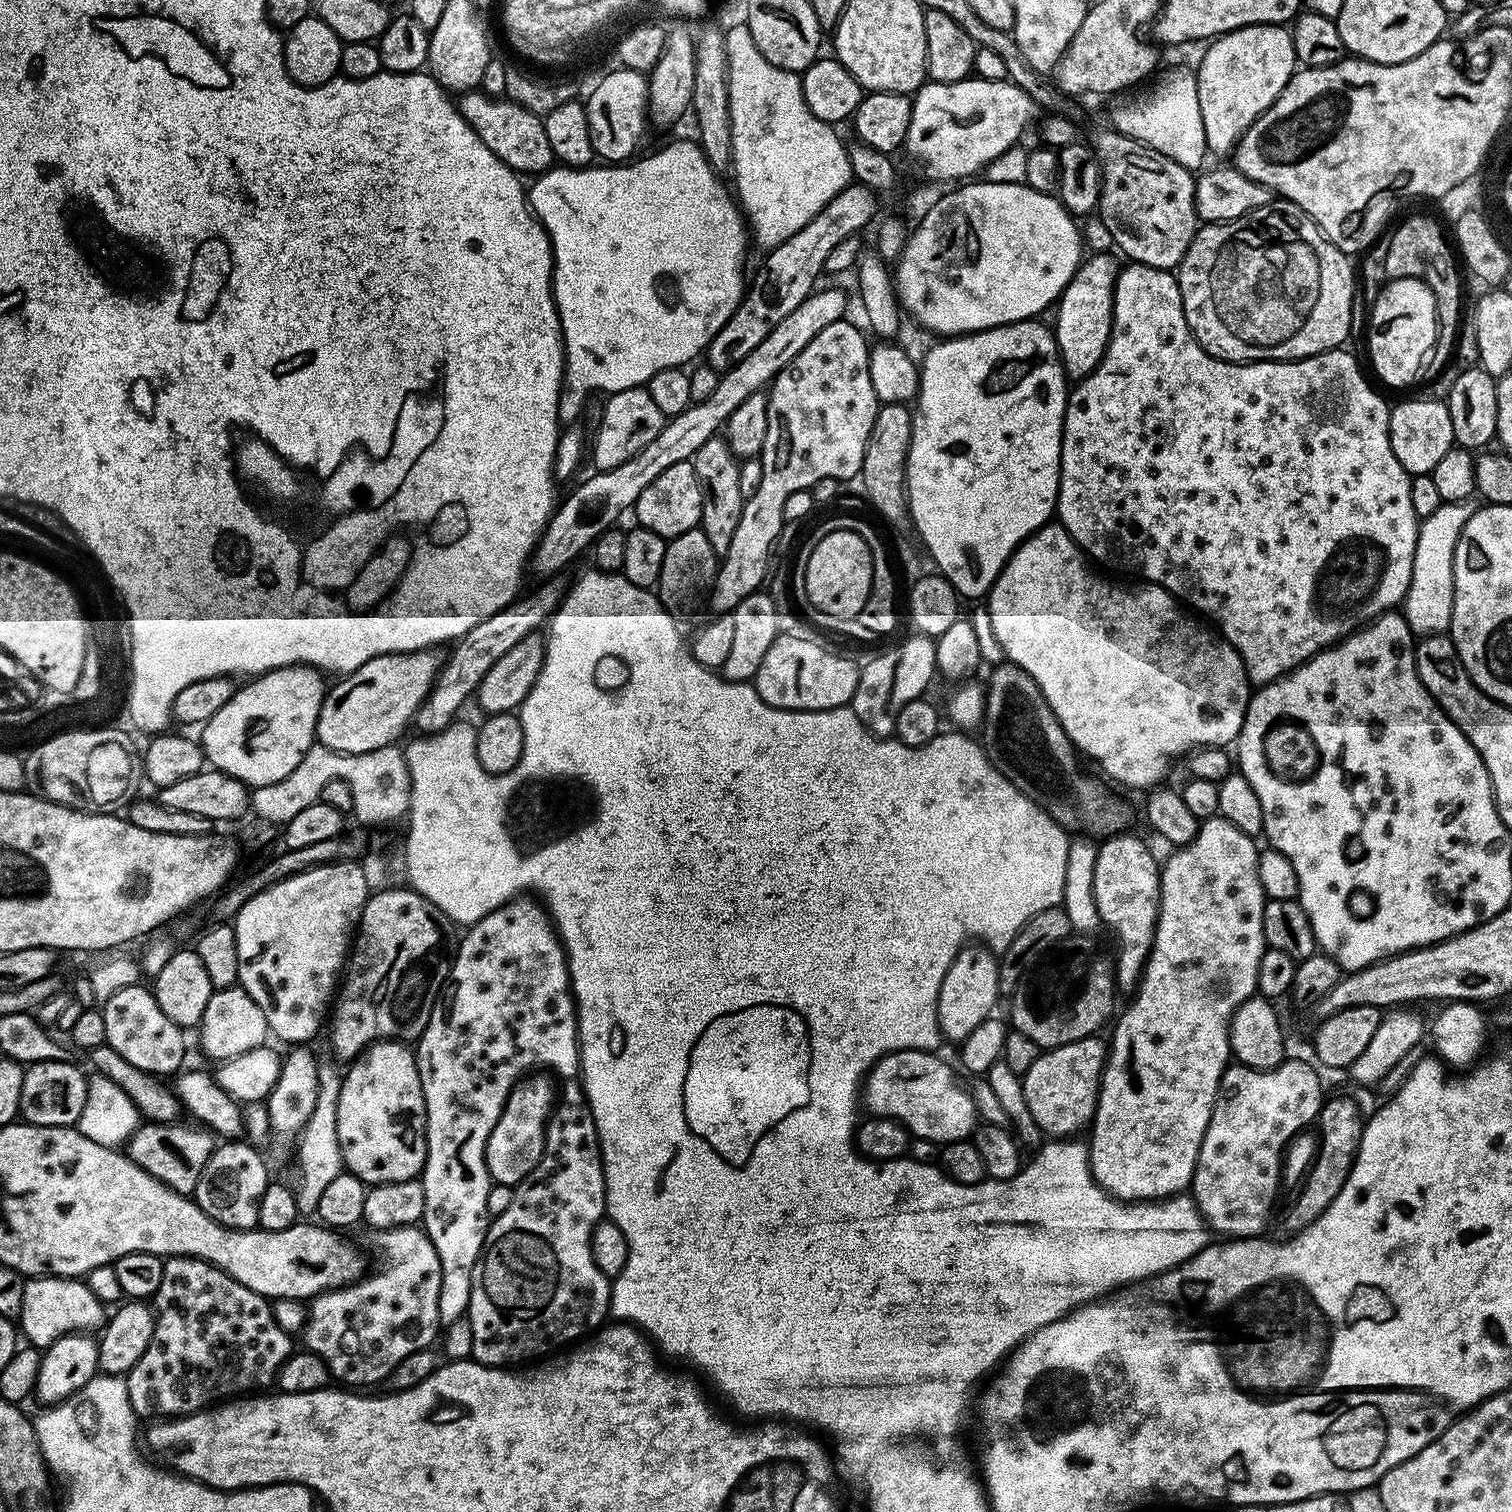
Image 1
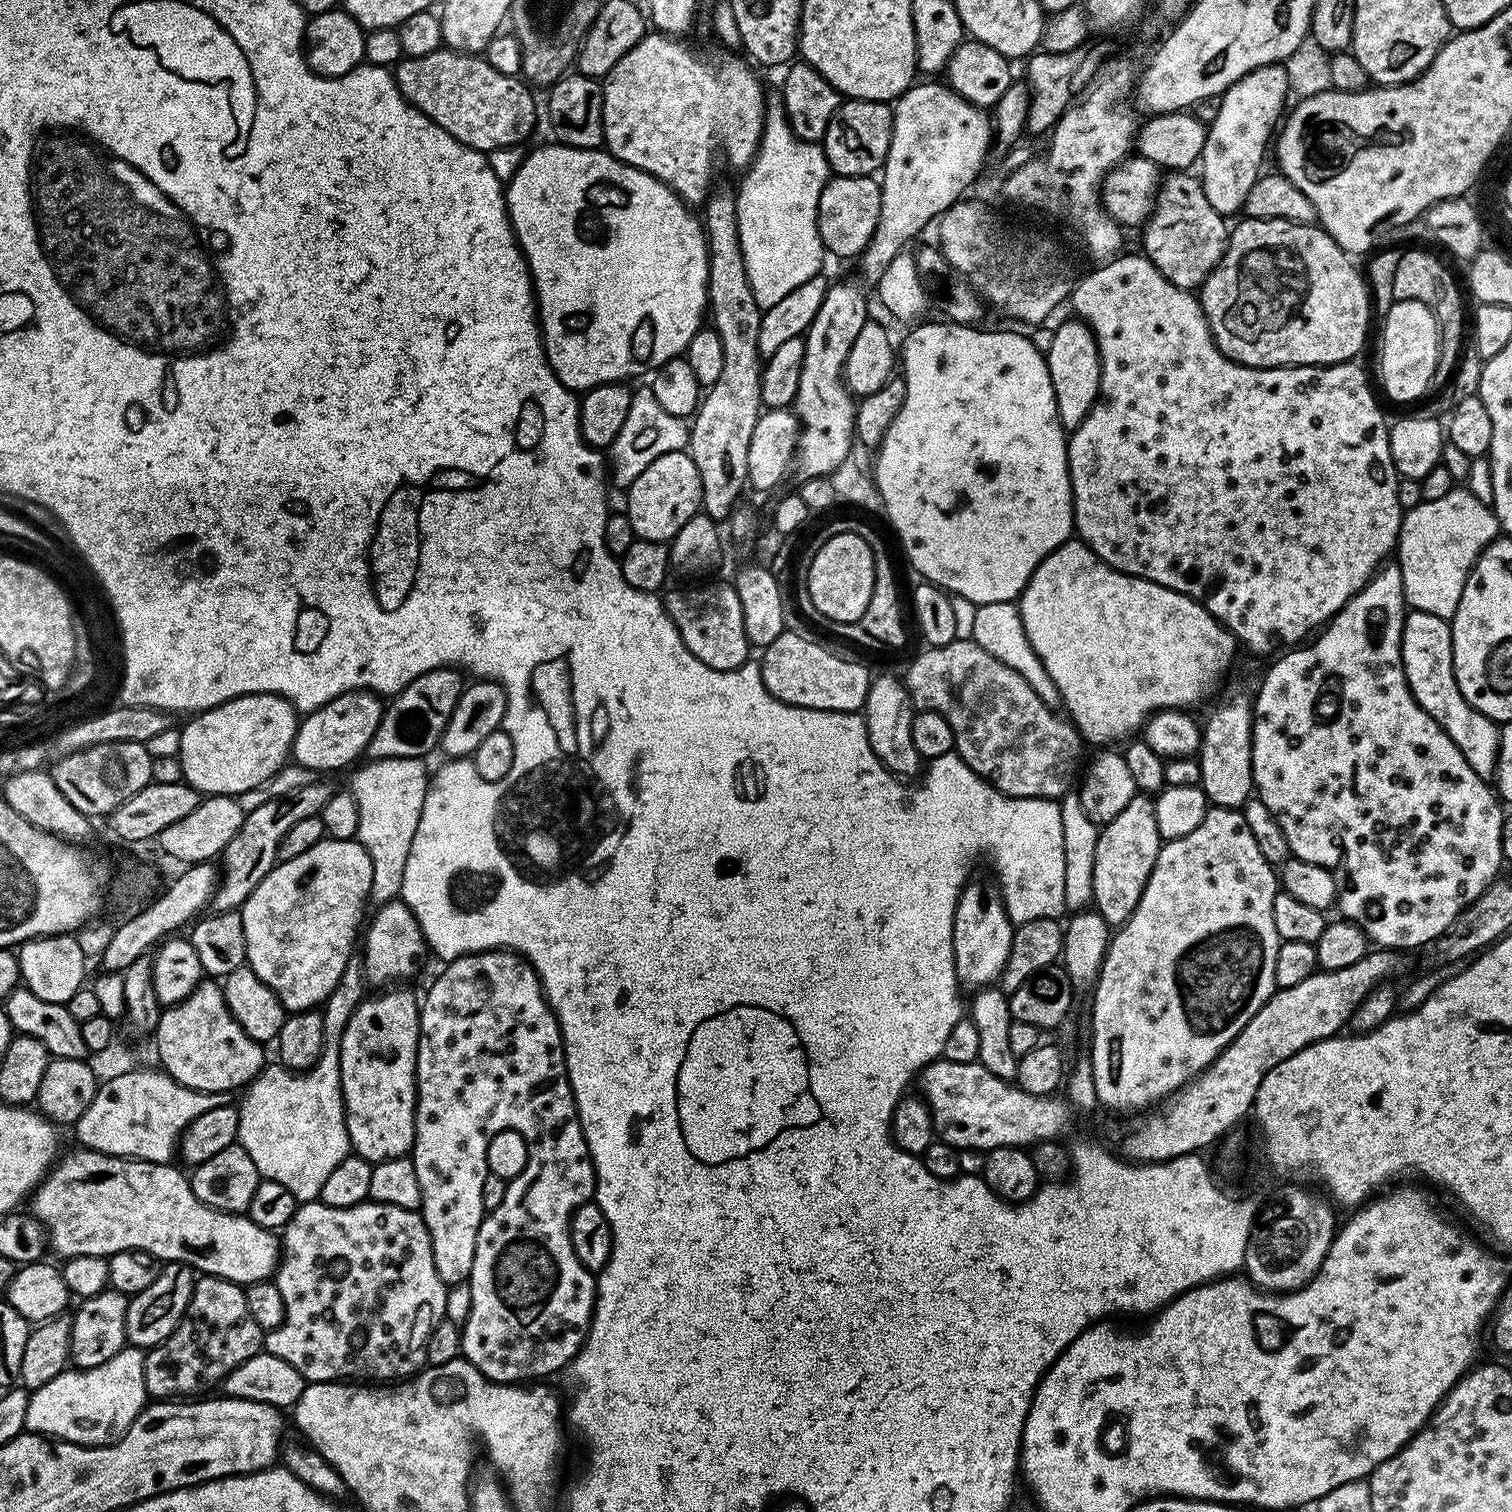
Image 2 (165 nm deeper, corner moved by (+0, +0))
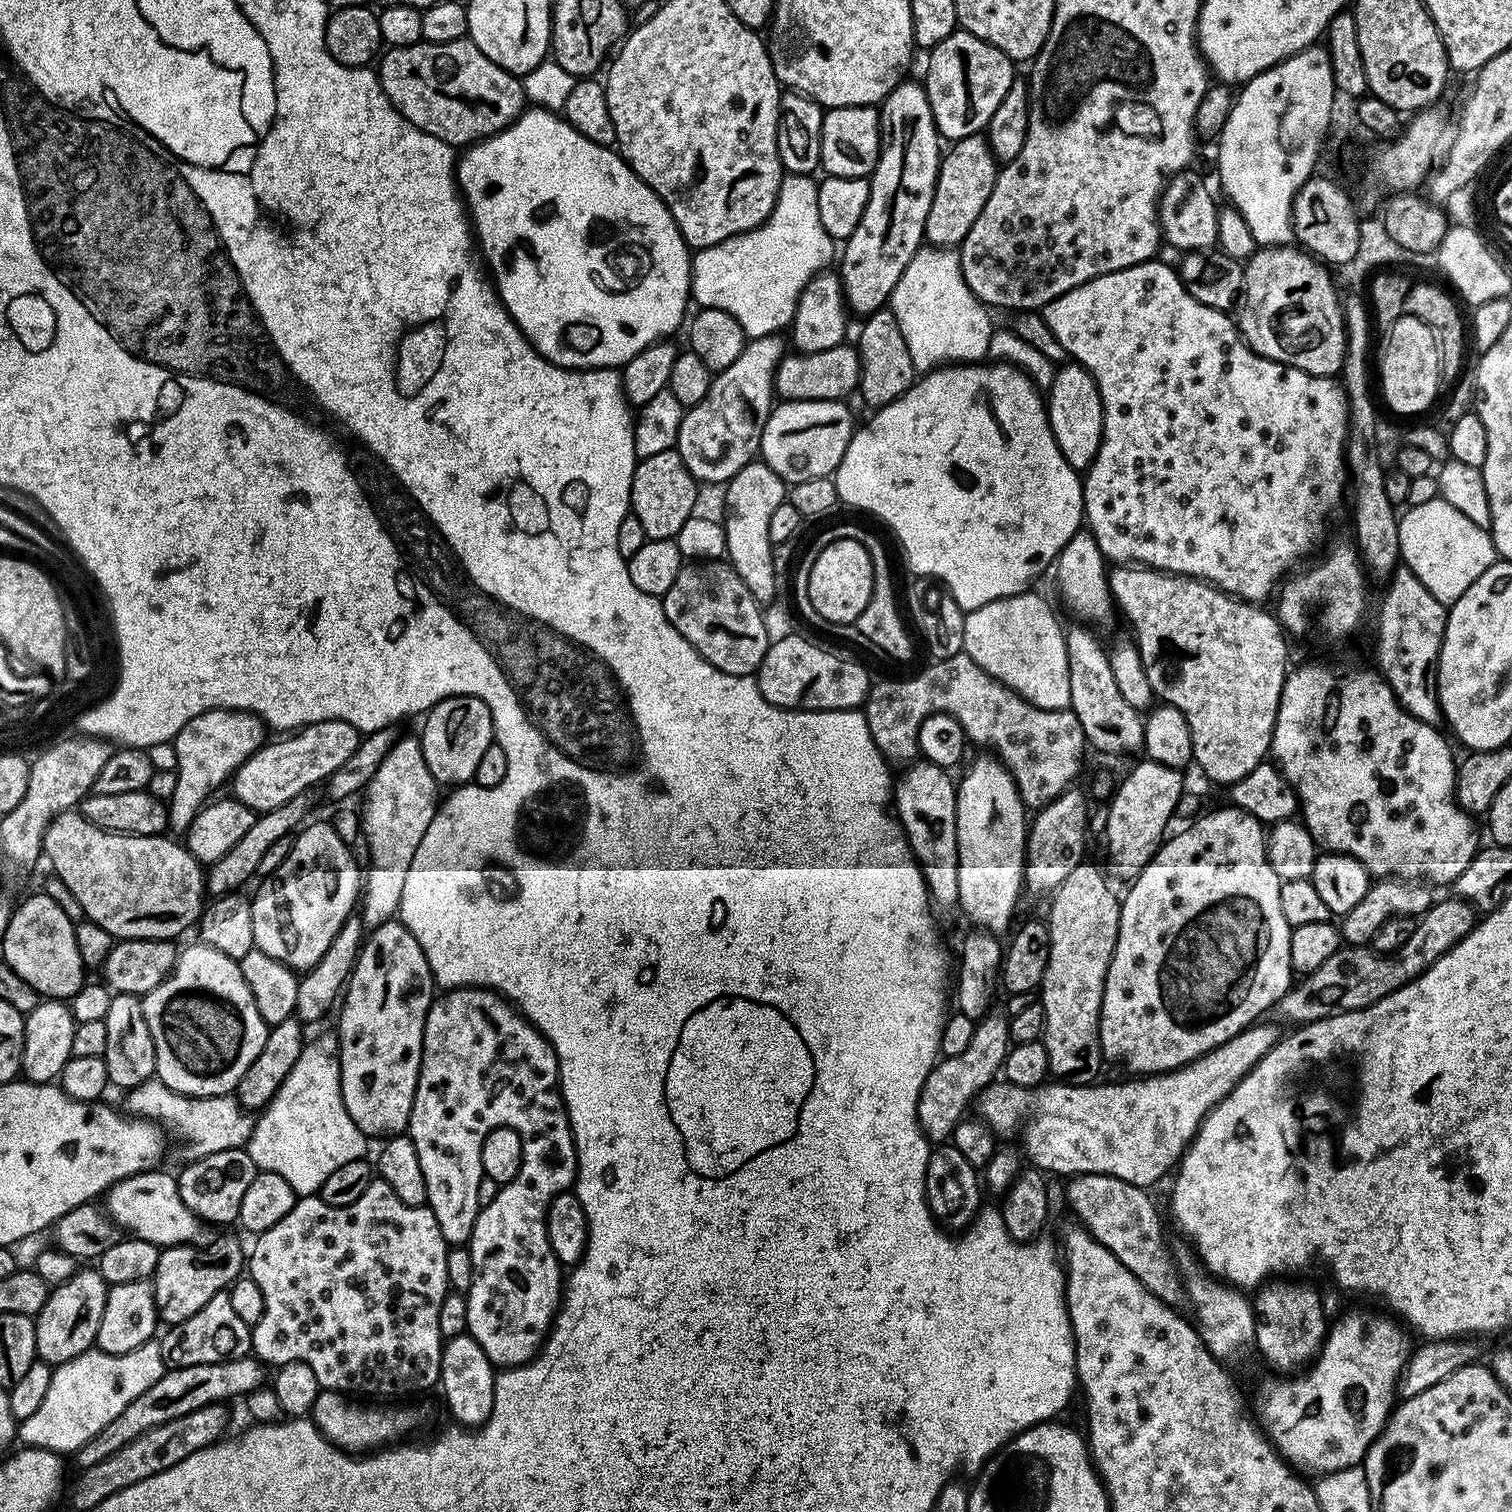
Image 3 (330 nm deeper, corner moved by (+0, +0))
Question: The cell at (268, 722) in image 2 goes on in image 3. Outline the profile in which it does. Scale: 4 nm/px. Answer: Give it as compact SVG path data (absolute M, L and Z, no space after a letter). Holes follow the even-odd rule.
M215 708L198 714L176 735L176 785L168 805L168 823L174 829L188 829L201 808L209 803L212 791L237 772L266 743L266 725L253 712L237 712L231 708Z

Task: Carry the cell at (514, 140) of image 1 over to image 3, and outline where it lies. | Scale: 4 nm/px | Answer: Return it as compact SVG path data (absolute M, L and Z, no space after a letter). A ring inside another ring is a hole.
M469 38L448 43L430 43L423 40L414 46L389 47L381 55L378 65L376 73L383 92L399 113L424 133L441 138L453 148L467 147L508 128L526 106L526 103L524 104L526 90L521 79L486 58Z

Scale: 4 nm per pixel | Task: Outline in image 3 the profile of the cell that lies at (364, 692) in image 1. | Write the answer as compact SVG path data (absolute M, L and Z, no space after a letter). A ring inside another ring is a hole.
M323 720L307 724L295 734L280 739L284 740L265 743L230 777L231 795L257 814L270 812L272 808L290 802L296 795L307 793L319 780L320 783L327 781L342 766L342 762L358 750L362 733L341 720Z

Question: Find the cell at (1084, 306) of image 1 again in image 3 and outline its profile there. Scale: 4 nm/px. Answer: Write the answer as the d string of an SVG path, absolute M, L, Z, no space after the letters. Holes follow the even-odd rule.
M1065 362L1055 369L1052 384L1046 390L1048 425L1062 450L1062 458L1076 472L1083 473L1094 462L1104 433L1104 407L1096 380L1075 362Z

